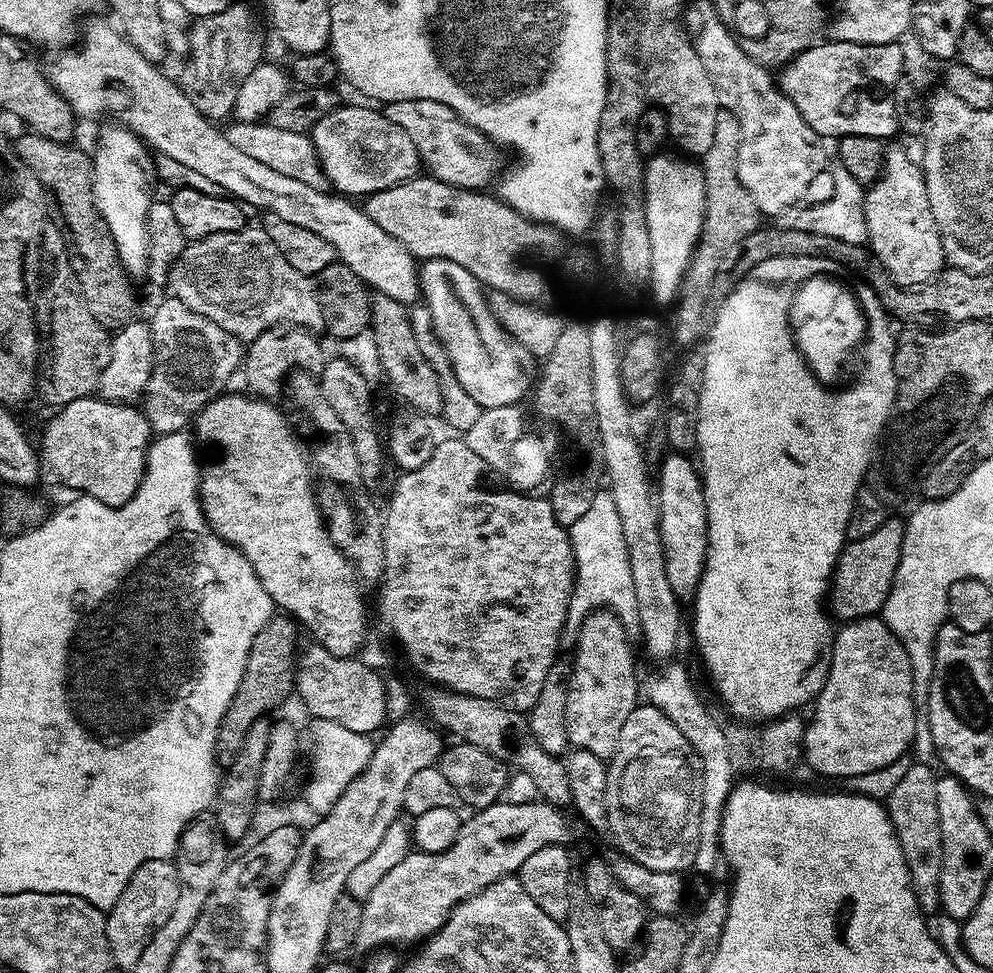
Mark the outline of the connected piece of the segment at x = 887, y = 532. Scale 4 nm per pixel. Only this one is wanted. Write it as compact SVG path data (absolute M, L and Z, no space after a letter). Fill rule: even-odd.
M885 519L874 534L861 540L848 540L840 557L836 560L836 569L832 571L830 591L826 604L831 615L837 621L862 620L872 618L883 609L894 574L898 570L898 558L902 554L905 521Z

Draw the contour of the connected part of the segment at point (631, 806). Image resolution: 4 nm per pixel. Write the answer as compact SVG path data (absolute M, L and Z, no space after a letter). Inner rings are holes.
M641 703L632 711L630 718L626 718L626 726L622 726L622 734L618 734L618 746L614 750L611 760L607 761L607 769L605 802L608 832L610 837L612 836L613 842L616 843L613 845L634 862L638 862L655 872L687 873L687 868L691 869L695 865L696 847L700 837L700 759L694 754L690 742L686 742L686 738L682 738L678 726L674 726L674 722L670 722L670 718L666 718L666 714L662 714L662 710L658 710L653 704Z

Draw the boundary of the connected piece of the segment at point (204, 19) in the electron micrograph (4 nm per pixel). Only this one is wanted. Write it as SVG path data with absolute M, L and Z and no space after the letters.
M229 3L218 14L201 16L193 23L188 33L187 59L183 61L178 83L201 114L220 122L223 116L233 115L238 90L242 90L242 82L246 82L250 70L262 63L263 52L264 32L255 14L244 4Z

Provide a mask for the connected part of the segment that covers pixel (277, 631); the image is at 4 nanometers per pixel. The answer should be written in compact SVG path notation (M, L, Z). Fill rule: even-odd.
M276 614L266 622L266 626L262 626L262 630L258 630L258 638L254 638L250 646L246 670L242 670L242 682L238 682L238 690L234 690L234 698L220 723L216 743L221 753L235 754L238 746L242 746L250 726L272 714L268 712L274 711L288 695L293 695L298 663L296 628L297 621L291 616Z

